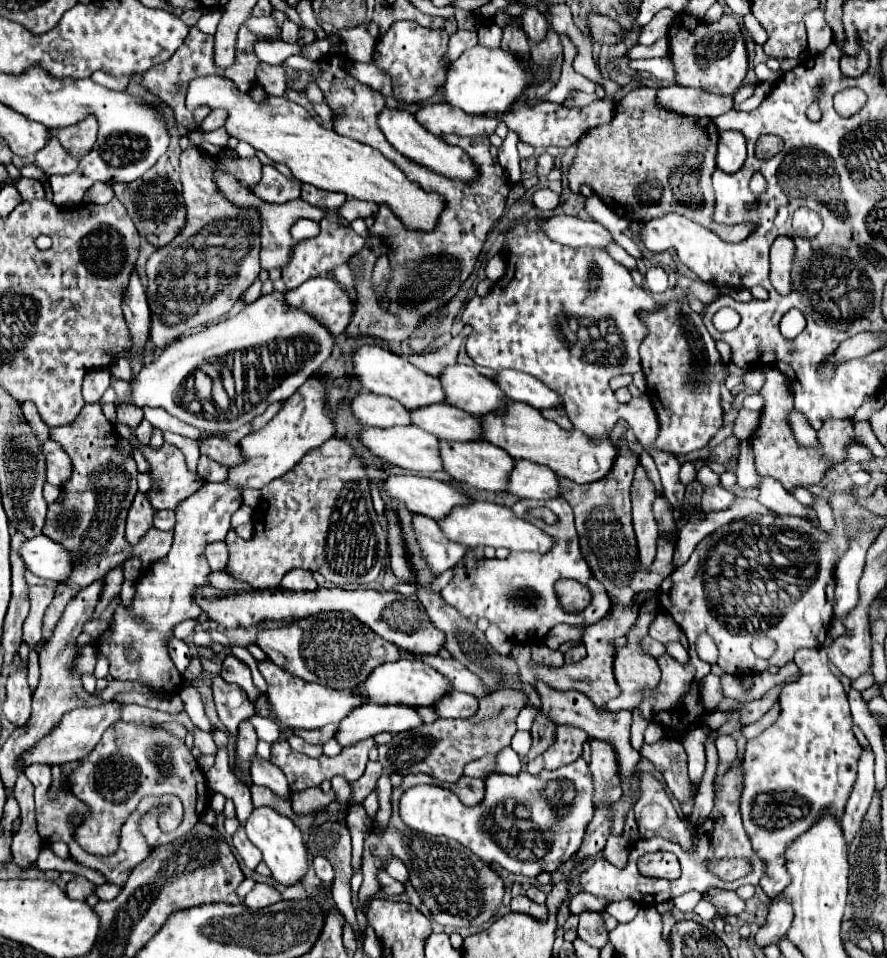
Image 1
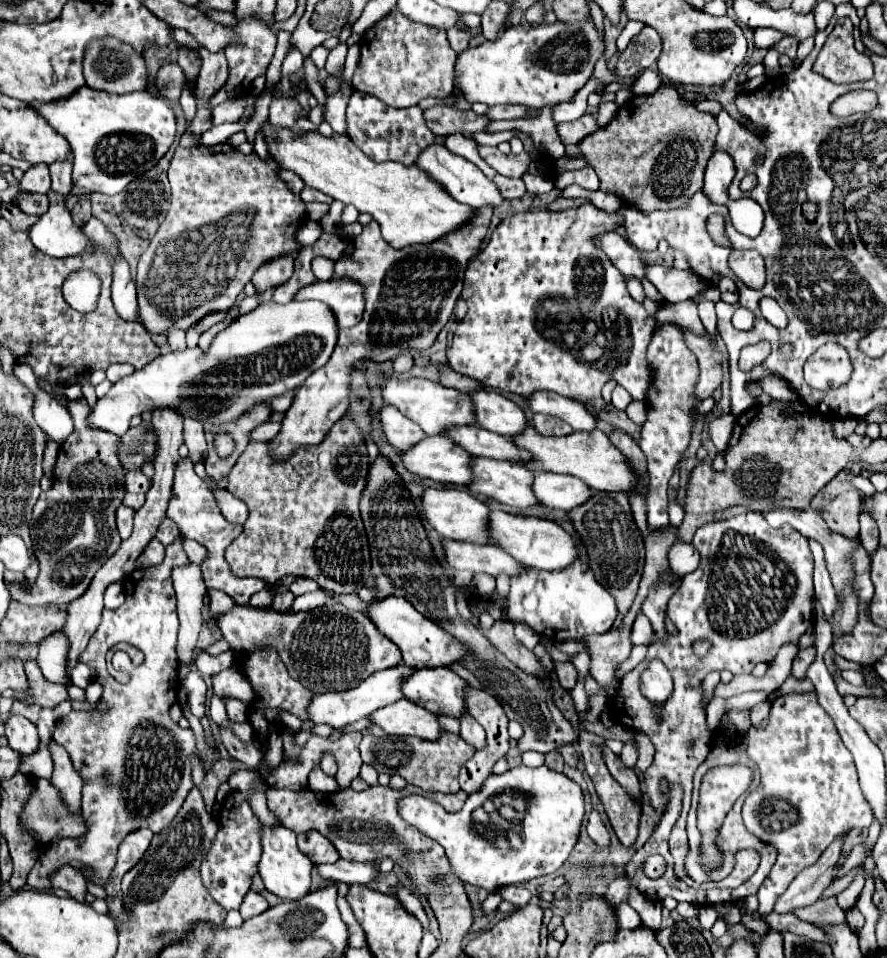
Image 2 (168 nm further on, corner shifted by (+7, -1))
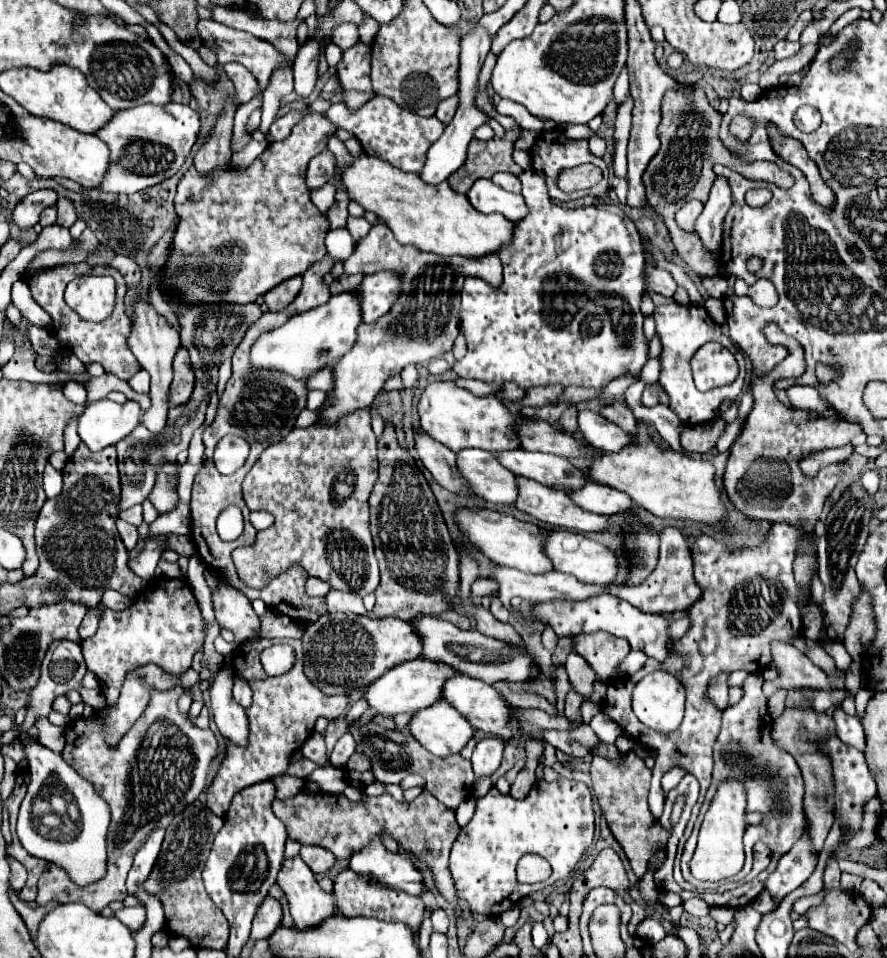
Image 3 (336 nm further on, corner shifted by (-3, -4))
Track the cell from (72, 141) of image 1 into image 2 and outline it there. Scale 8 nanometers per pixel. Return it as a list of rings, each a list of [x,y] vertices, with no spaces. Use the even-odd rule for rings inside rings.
[[[66,159],[62,163],[52,163],[50,165],[50,179],[52,179],[52,191],[62,195],[66,201],[72,189],[72,159]]]

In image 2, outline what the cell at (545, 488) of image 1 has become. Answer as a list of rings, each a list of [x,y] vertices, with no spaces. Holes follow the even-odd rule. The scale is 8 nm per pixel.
[[[538,473],[534,479],[534,495],[550,509],[572,511],[574,507],[584,505],[594,491],[582,479],[572,475]]]

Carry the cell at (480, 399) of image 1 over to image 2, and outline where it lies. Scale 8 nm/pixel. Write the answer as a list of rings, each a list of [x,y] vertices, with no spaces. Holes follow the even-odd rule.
[[[492,389],[472,393],[472,403],[478,425],[502,437],[516,437],[528,425],[528,415],[514,401]]]

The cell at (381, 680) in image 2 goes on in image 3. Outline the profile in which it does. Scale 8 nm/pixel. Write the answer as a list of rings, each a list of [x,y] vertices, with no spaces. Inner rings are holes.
[[[416,658],[416,660],[404,662],[404,664],[388,670],[382,678],[378,678],[378,682],[374,682],[366,688],[362,698],[368,702],[368,708],[376,710],[376,714],[382,714],[382,716],[394,718],[396,714],[402,714],[402,712],[414,714],[414,710],[426,708],[432,702],[440,700],[442,686],[452,674],[454,674],[454,670],[446,664],[426,662],[426,660]]]

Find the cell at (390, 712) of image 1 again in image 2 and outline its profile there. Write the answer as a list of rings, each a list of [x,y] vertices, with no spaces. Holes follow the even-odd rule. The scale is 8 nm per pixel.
[[[400,699],[388,707],[378,709],[370,715],[370,721],[380,725],[390,735],[414,735],[420,739],[438,739],[444,731],[438,723],[438,715],[430,713],[428,709]]]

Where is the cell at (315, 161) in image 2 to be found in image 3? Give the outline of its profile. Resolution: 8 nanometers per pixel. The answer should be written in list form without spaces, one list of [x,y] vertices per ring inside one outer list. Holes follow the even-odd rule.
[[[360,152],[352,164],[342,168],[340,178],[350,200],[358,202],[366,212],[374,212],[394,232],[394,238],[400,244],[412,244],[422,252],[480,258],[482,254],[498,252],[500,246],[508,242],[514,228],[514,224],[502,214],[478,212],[464,194],[458,194],[448,186],[448,180],[426,184],[418,174],[396,170],[388,162],[370,158],[364,152]]]

